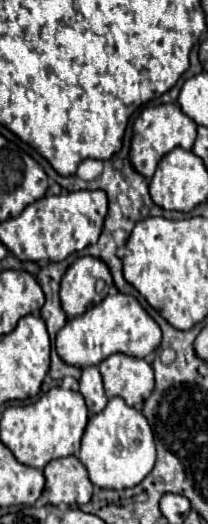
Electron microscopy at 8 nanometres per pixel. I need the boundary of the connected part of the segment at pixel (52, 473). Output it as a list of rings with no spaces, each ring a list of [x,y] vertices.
[[[76,457],[54,459],[44,469],[46,487],[44,497],[52,505],[82,505],[92,497],[92,483],[88,479],[86,467]]]

